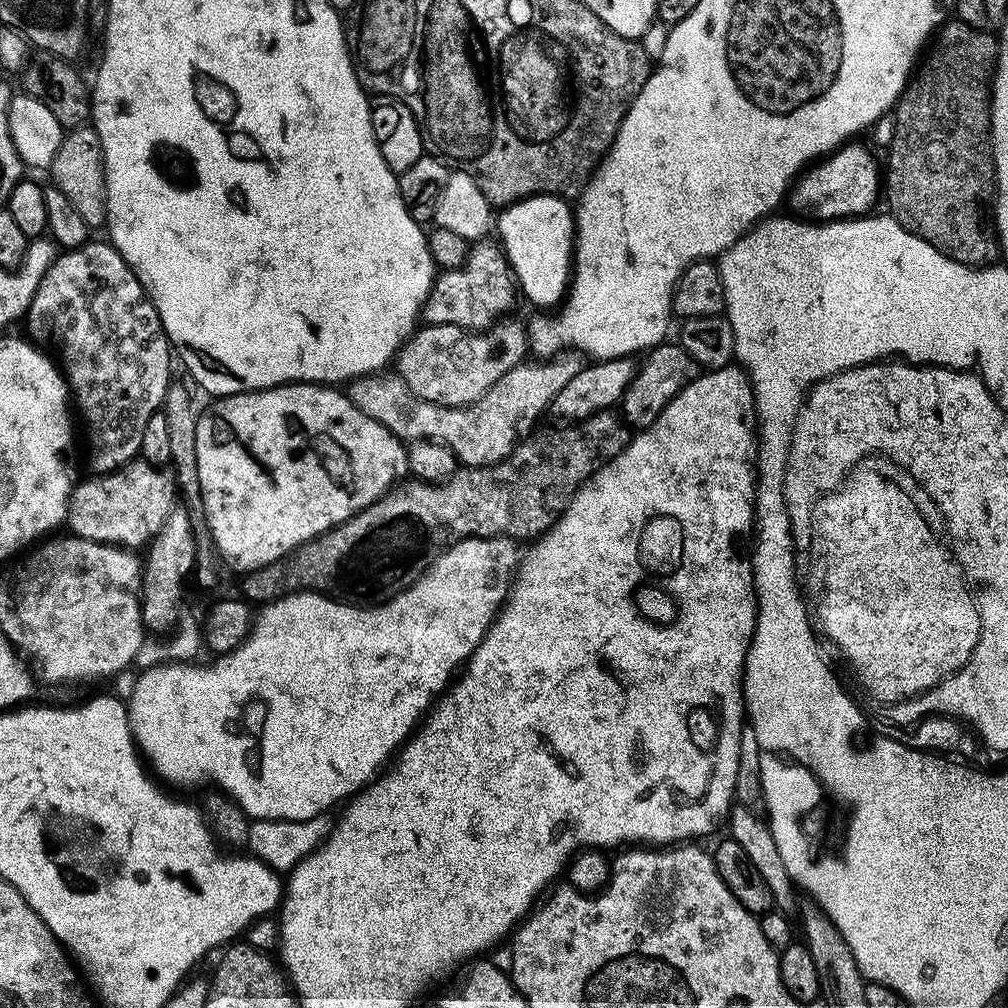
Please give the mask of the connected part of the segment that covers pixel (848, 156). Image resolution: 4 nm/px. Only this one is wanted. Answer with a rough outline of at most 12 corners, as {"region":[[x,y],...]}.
{"region":[[841,144],[793,183],[801,217],[875,209],[882,172],[864,144]]}

